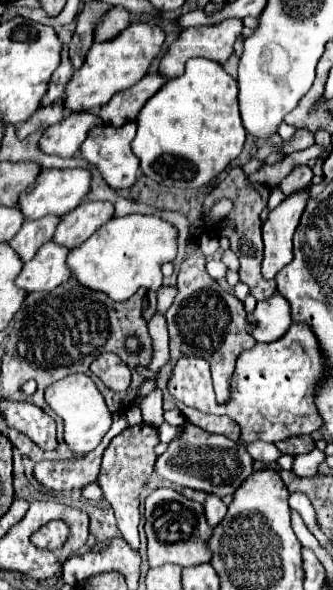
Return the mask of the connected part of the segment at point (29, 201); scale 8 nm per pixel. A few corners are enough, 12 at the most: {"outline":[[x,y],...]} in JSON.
{"outline":[[43,169],[19,195],[25,219],[65,215],[87,195],[91,171]]}

